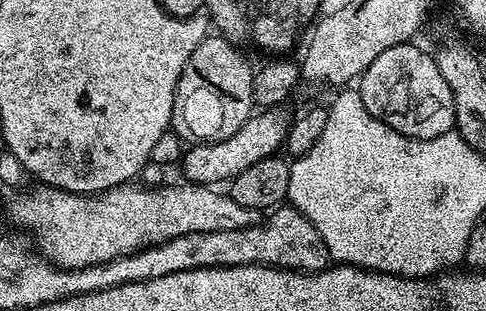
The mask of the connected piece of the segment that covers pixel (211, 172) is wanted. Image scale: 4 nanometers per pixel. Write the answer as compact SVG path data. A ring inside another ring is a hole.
M274 107L254 112L247 123L243 123L239 131L235 131L235 135L222 141L190 144L182 152L179 162L179 169L185 172L184 180L194 185L217 187L232 181L235 175L239 175L239 171L247 171L247 167L259 163L259 159L274 156L284 146L285 137L289 134L291 117L285 111L284 108Z

